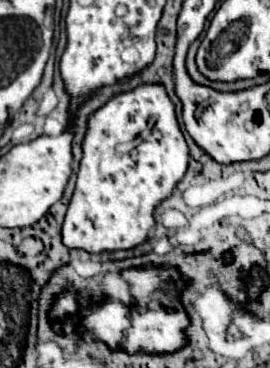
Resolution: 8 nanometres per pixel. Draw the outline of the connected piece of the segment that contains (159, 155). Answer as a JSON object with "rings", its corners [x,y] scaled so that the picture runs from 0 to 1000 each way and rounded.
{"rings":[[[522,228],[485,250],[404,272],[374,299],[337,310],[307,380],[307,435],[285,467],[285,505],[241,582],[226,647],[248,674],[315,679],[330,690],[485,679],[537,663],[574,625],[574,571],[633,533],[648,505],[685,478],[700,446],[700,402],[656,321],[648,288],[589,228]]]}

